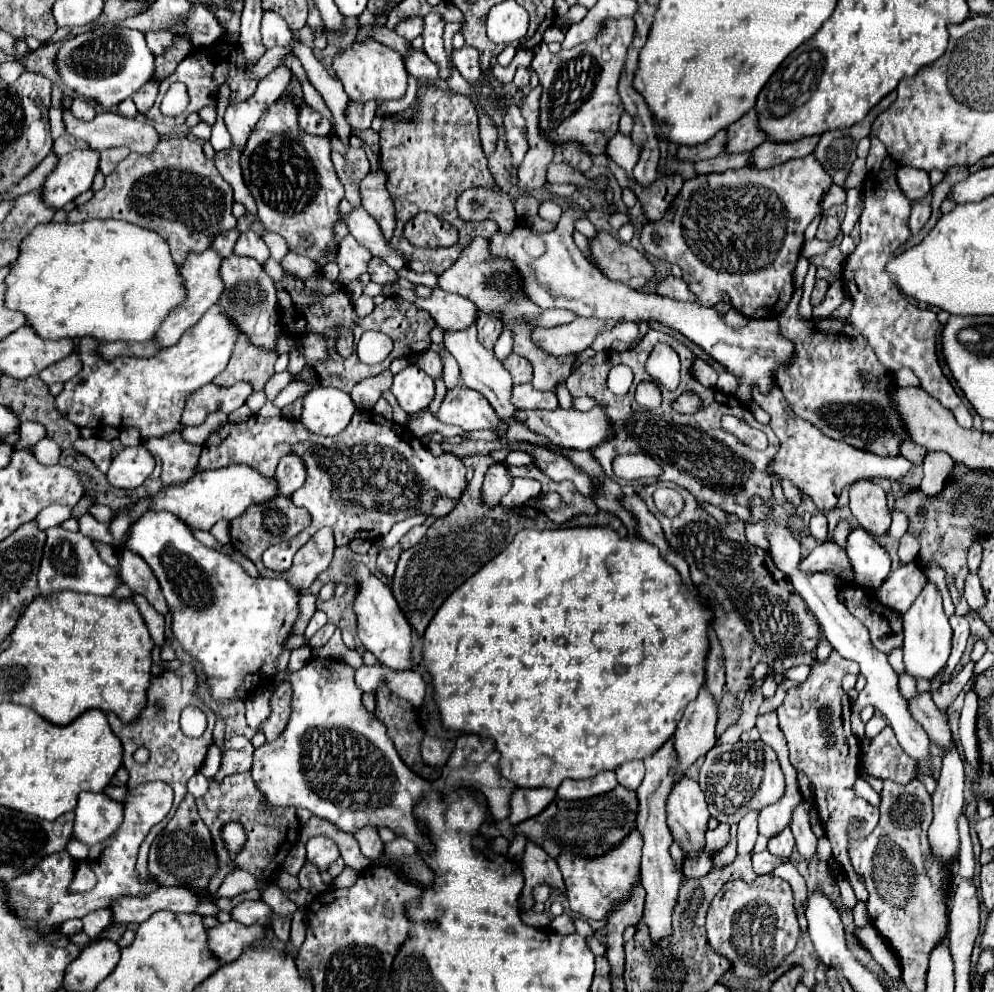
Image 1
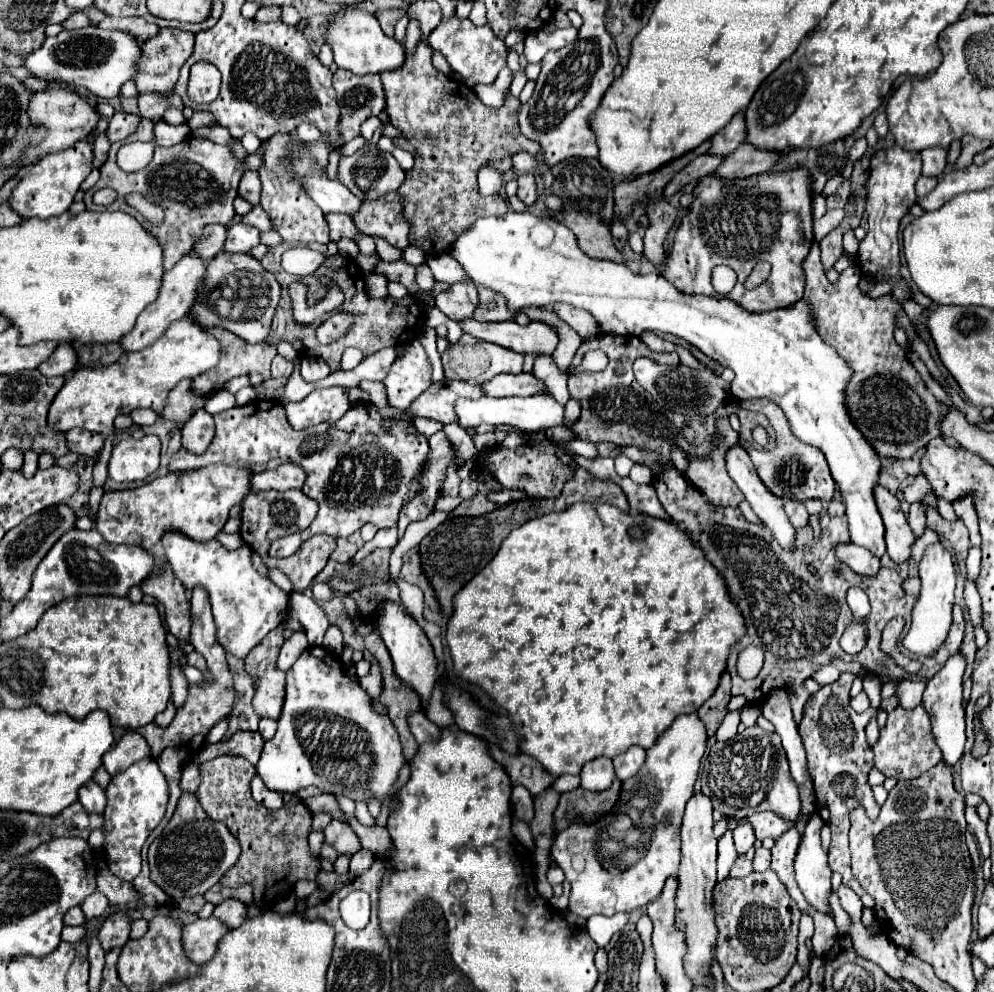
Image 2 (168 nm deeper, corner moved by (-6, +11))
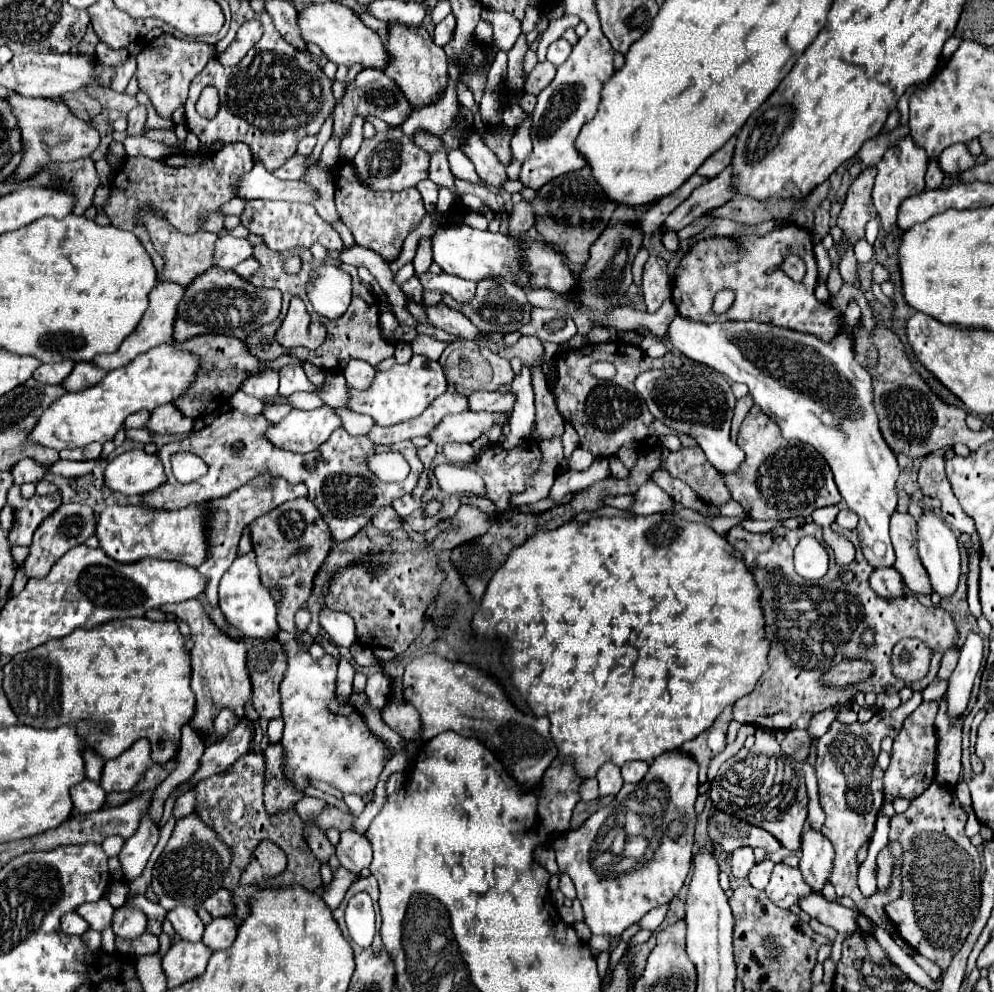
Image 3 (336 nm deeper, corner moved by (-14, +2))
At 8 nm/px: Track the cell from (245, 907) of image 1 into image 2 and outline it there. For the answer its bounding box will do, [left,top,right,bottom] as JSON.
[213,900,247,930]

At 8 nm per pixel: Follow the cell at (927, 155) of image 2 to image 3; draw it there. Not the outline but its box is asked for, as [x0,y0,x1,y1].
[937,143,975,175]

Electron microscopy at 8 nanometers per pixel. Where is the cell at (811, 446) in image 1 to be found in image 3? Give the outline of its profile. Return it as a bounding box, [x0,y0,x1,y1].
[723,405,841,519]

